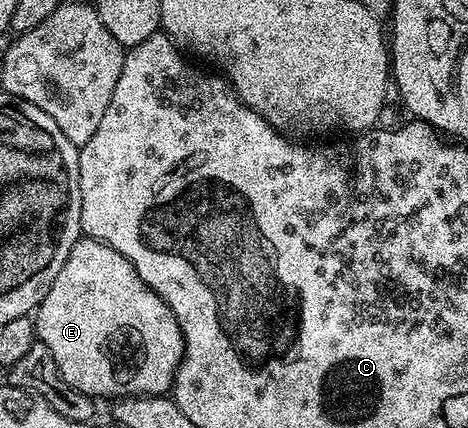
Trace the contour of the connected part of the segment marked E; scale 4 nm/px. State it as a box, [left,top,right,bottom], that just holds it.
[33,238,183,398]

